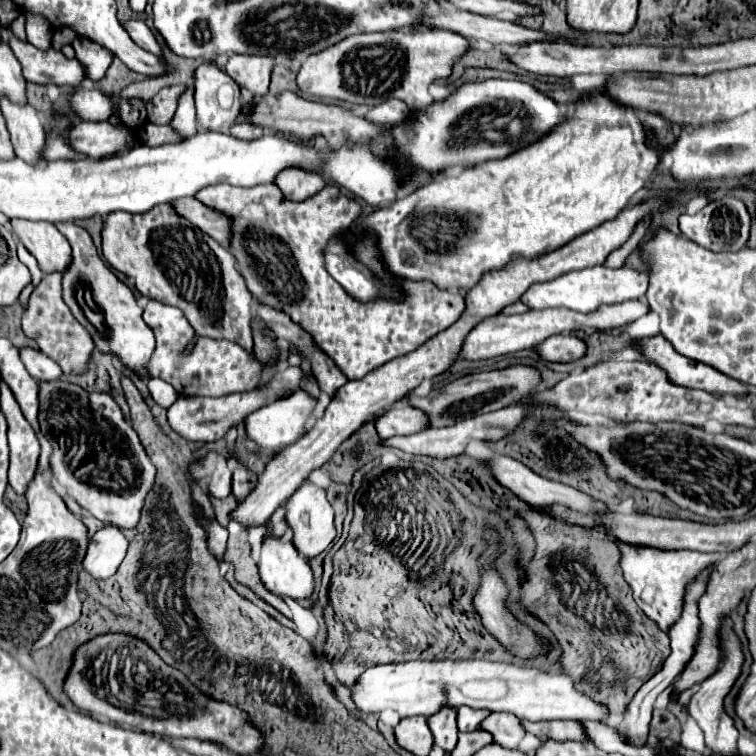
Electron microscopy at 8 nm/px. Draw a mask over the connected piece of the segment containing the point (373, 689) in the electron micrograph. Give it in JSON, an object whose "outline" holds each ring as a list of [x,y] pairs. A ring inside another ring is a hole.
{"outline":[[[416,660],[402,664],[384,664],[368,668],[360,684],[364,690],[354,694],[354,702],[362,712],[382,712],[386,708],[404,716],[430,718],[440,708],[484,708],[490,712],[510,712],[520,720],[604,720],[608,710],[580,694],[572,678],[562,672],[544,672],[522,668],[508,662],[486,660]]]}

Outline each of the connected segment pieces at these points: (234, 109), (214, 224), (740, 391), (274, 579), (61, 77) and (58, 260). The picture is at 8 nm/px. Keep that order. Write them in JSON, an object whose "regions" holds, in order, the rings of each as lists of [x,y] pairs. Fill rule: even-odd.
{"regions":[[[[204,62],[196,68],[194,90],[200,126],[208,130],[228,130],[240,118],[240,88],[214,62]]],[[[178,198],[178,200],[170,202],[170,204],[172,204],[172,208],[174,208],[174,212],[178,216],[182,216],[188,222],[192,222],[194,226],[198,226],[202,232],[212,236],[216,242],[228,246],[230,222],[228,222],[228,218],[224,214],[210,210],[208,206],[204,206],[196,198]]],[[[656,334],[656,336],[650,336],[650,338],[642,338],[636,342],[636,350],[642,354],[642,358],[654,366],[658,366],[660,370],[666,372],[668,380],[676,386],[684,386],[684,388],[692,388],[692,390],[704,390],[704,392],[710,392],[710,394],[718,394],[718,396],[746,396],[750,392],[754,392],[752,388],[724,376],[724,374],[716,374],[716,370],[712,370],[710,366],[704,366],[700,362],[692,362],[690,358],[684,358],[682,354],[676,354],[676,350],[672,350],[672,344],[662,336],[662,334]]],[[[268,538],[260,548],[258,570],[264,586],[278,598],[306,600],[314,592],[314,578],[308,562],[296,554],[286,538]]],[[[12,32],[8,44],[22,64],[22,74],[34,84],[56,84],[56,86],[78,86],[84,78],[84,68],[72,58],[66,58],[60,50],[48,48],[38,50],[28,42],[18,40]]],[[[12,220],[10,224],[20,242],[38,260],[42,274],[64,272],[70,266],[72,250],[54,224],[28,220]]]]}

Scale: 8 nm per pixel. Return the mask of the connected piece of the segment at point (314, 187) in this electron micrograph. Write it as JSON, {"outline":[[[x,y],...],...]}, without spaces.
{"outline":[[[294,166],[282,170],[274,182],[284,192],[284,196],[292,200],[304,200],[326,186],[322,174],[316,174],[314,170],[306,170],[306,168],[294,168]]]}

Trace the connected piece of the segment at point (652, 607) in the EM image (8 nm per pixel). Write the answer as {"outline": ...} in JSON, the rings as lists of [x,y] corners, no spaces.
{"outline":[[[618,542],[618,548],[622,552],[622,570],[624,578],[634,590],[636,604],[644,610],[644,614],[658,624],[662,632],[668,632],[670,626],[680,618],[684,610],[684,594],[698,578],[700,572],[704,572],[708,566],[716,564],[724,554],[722,552],[696,552],[696,550],[656,550],[656,548],[640,548],[640,546],[628,546]]]}

